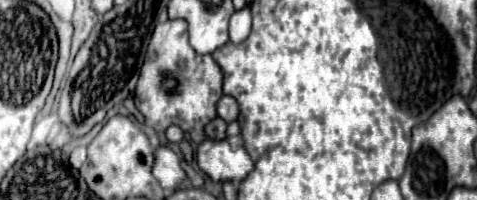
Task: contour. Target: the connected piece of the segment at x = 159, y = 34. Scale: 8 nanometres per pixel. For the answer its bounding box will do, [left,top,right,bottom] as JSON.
[134,19,222,143]

